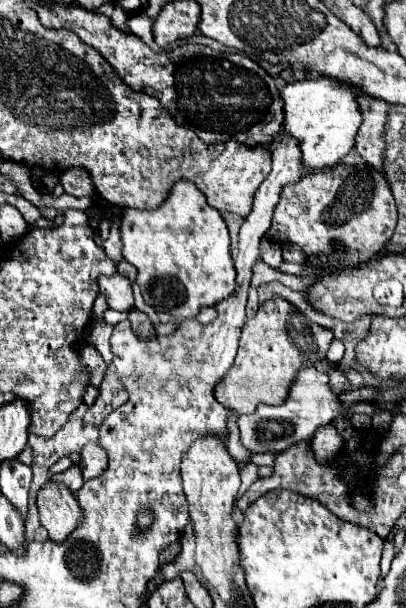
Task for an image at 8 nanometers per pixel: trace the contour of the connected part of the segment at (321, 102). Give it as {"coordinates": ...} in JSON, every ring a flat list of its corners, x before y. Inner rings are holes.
{"coordinates":[[313,78,291,82,279,90,285,102,285,122,283,134,299,142,301,164,309,168,333,168,341,158,353,148,357,130,361,126,361,114,355,102,355,92,339,88,339,82,333,78]]}

